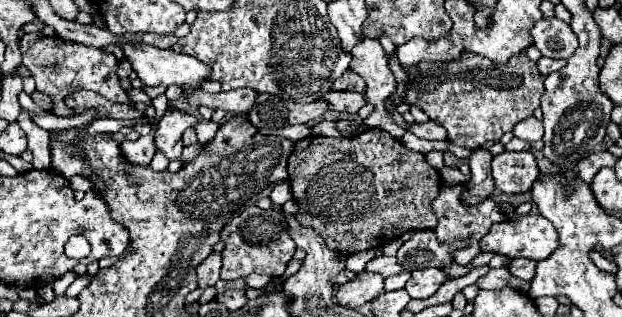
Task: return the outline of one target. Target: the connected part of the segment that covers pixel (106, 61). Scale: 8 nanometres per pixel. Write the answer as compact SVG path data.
M41 31L25 33L19 39L23 65L29 69L31 77L37 83L37 91L51 95L55 103L55 113L63 117L73 117L73 111L63 103L65 97L76 90L86 89L107 97L109 101L127 101L127 93L119 85L117 77L117 59L113 53L107 53L97 47L85 47L81 43L65 41L61 37L47 37Z

